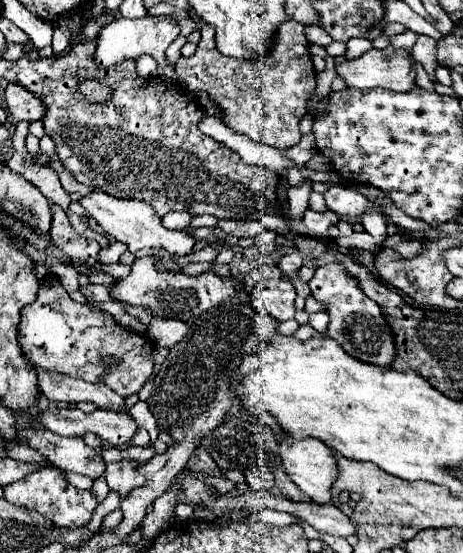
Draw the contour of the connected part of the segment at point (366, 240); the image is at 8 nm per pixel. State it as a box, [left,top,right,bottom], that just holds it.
[331,231,378,252]

